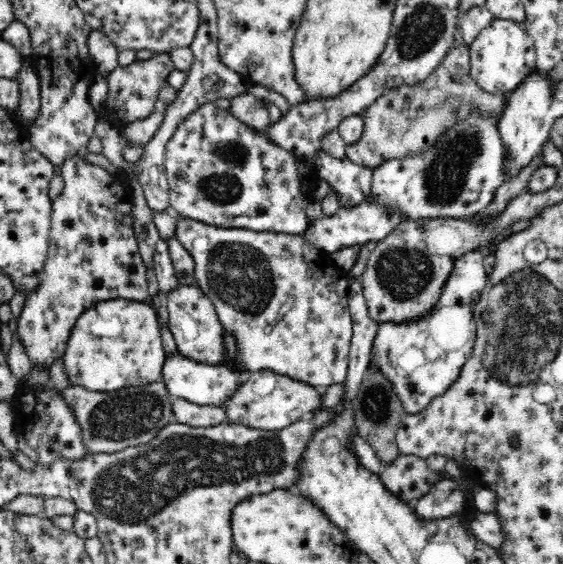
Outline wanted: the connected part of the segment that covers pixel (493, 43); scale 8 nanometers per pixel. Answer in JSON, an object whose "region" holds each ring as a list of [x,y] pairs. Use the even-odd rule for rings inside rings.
{"region":[[[494,18],[486,27],[477,39],[467,46],[470,50],[471,77],[487,92],[506,94],[535,68],[534,40],[525,31],[524,23]]]}

